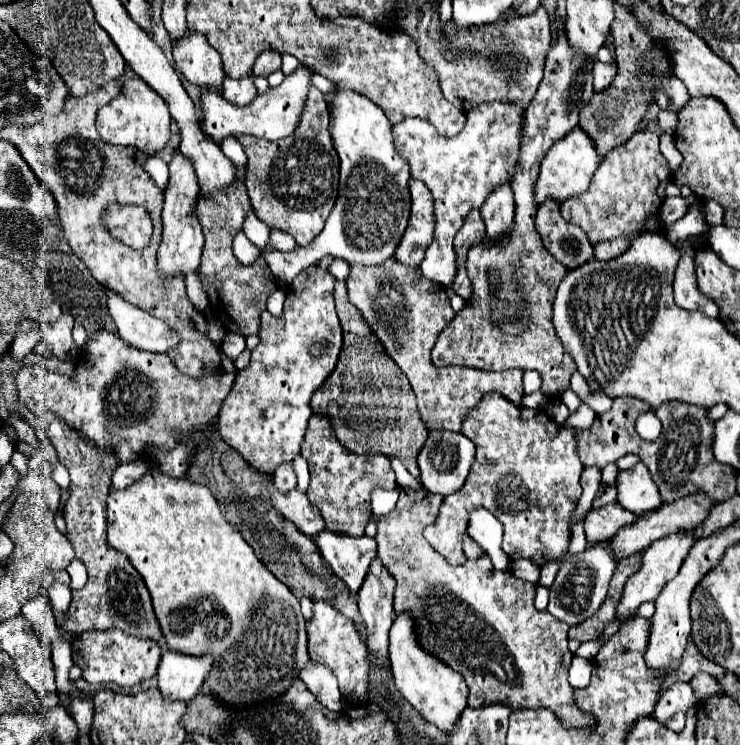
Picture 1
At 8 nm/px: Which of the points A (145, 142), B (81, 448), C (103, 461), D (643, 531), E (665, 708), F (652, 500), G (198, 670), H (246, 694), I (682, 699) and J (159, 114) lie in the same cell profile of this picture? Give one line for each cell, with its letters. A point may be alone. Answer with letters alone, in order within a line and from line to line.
A J
B C
D
E I
F
G
H

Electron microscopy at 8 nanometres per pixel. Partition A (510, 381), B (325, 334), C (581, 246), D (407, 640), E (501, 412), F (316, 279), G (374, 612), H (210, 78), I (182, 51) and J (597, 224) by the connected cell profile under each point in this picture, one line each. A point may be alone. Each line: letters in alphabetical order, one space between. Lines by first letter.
A
B F
C
D
E
G
H I
J

